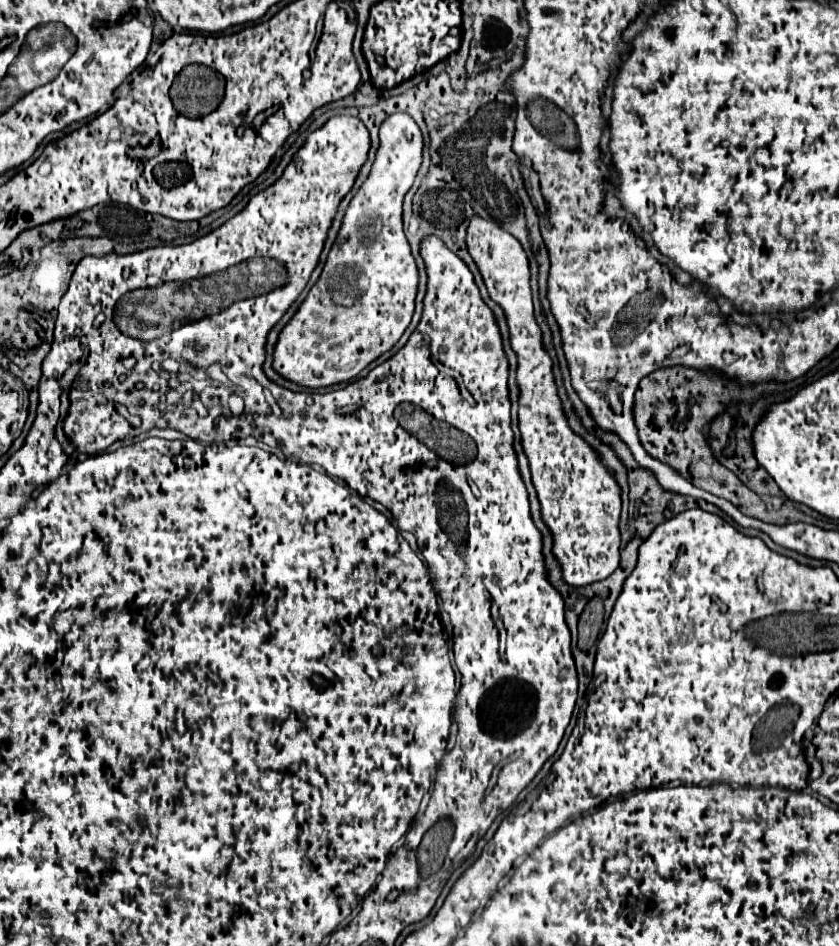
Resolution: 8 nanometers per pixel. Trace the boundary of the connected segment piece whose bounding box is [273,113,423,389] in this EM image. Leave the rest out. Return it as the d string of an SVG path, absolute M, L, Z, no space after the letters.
M393 113L379 131L381 147L369 179L345 213L339 237L319 281L279 335L273 367L303 387L329 387L357 377L371 361L389 351L415 309L417 263L403 233L403 197L423 161L423 135L407 113Z

